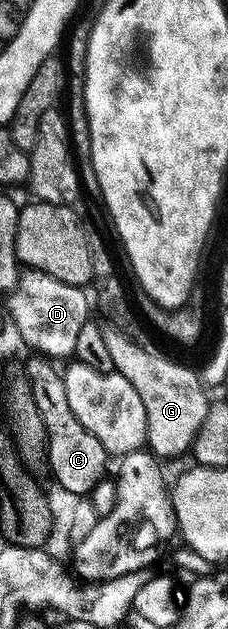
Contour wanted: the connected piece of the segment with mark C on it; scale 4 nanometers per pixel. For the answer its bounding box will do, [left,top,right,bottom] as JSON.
[23,356,111,496]

